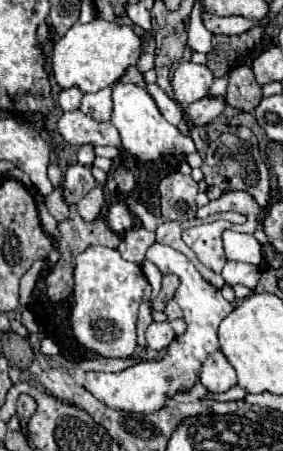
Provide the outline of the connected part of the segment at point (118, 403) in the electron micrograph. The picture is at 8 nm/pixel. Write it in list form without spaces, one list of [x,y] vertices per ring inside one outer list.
[[[155,242],[147,250],[145,258],[149,262],[153,262],[161,272],[171,272],[171,274],[179,276],[181,284],[175,292],[175,300],[185,314],[185,322],[189,322],[185,334],[175,338],[167,348],[167,356],[157,362],[139,362],[117,374],[105,374],[105,372],[87,372],[85,374],[85,388],[97,400],[101,400],[103,404],[107,404],[113,410],[143,412],[143,414],[159,410],[169,396],[173,396],[181,390],[189,390],[197,382],[197,372],[199,372],[203,360],[209,354],[219,350],[217,328],[219,328],[221,320],[233,310],[233,306],[221,296],[221,292],[215,286],[211,286],[197,272],[197,268],[187,260],[187,256],[173,250],[171,246]]]

